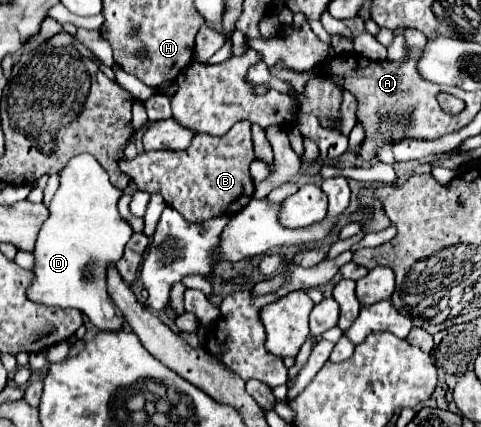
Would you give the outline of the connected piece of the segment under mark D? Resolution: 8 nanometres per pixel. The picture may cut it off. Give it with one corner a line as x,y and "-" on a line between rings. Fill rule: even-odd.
79,154
63,168
61,186
47,206
49,216
33,248
33,280
27,286
31,302
49,308
79,310
99,330
115,332
123,326
123,314
107,292
107,268
121,260
123,248
133,234
117,210
121,194
91,154

